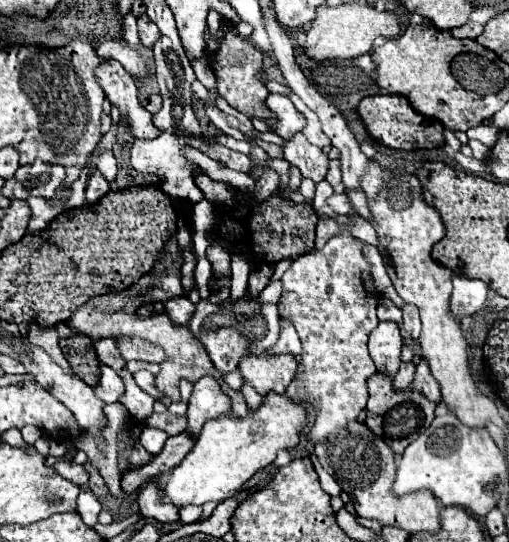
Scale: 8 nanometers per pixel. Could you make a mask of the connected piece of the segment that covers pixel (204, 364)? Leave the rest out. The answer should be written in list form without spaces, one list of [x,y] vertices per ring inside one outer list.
[[[85,302],[83,306],[79,306],[73,316],[69,320],[65,320],[65,324],[79,334],[87,334],[93,340],[101,340],[101,338],[141,338],[145,342],[151,342],[155,346],[161,346],[165,350],[165,360],[161,362],[161,370],[155,376],[155,386],[163,396],[169,396],[173,402],[181,402],[181,394],[179,394],[179,382],[181,380],[189,380],[189,382],[197,382],[199,378],[203,378],[205,374],[213,374],[219,381],[222,391],[231,398],[231,416],[235,418],[243,418],[249,414],[249,408],[241,396],[241,392],[231,390],[224,382],[223,375],[219,374],[213,366],[213,362],[209,360],[203,344],[199,340],[193,338],[193,334],[189,332],[187,326],[173,326],[169,324],[169,318],[165,318],[165,314],[159,316],[149,316],[149,318],[139,318],[135,314],[127,314],[125,310],[99,310],[95,308],[91,302]]]

